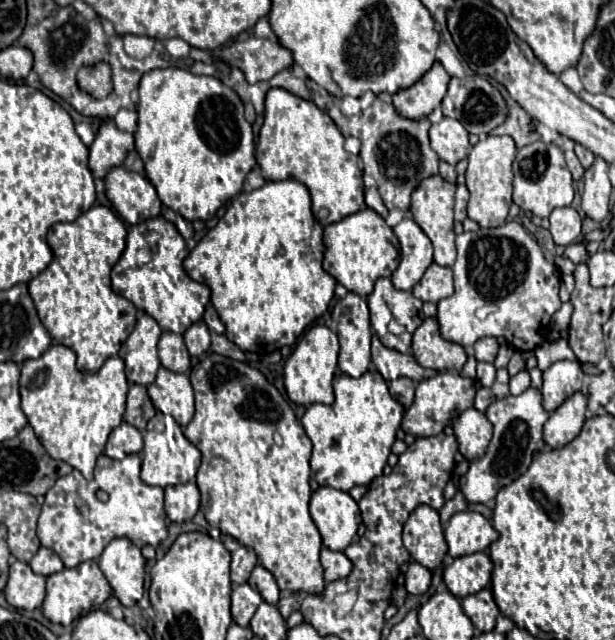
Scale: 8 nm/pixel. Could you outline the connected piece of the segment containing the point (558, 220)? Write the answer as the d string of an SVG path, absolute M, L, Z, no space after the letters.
M558 207L550 213L550 233L556 245L570 245L580 239L582 217L572 207Z

